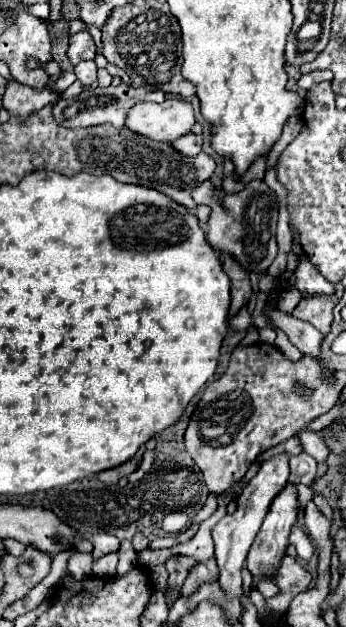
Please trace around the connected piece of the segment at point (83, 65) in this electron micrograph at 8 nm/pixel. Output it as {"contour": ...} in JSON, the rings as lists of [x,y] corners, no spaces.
{"contour":[[[80,62],[74,66],[74,74],[78,76],[78,80],[82,82],[82,86],[90,86],[92,82],[96,82],[96,62]]]}

